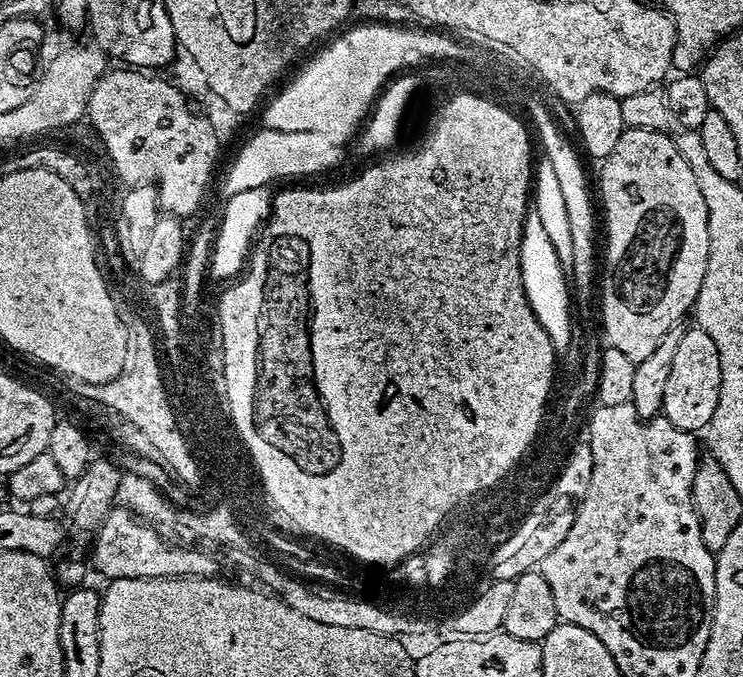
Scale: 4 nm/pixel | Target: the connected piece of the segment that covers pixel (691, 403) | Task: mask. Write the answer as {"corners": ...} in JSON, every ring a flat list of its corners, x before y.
{"corners":[[699,326,689,327,682,334,682,342,678,342,674,362,670,365,663,415,674,422,674,426,693,434,699,433,699,428,707,429,712,423,714,410,718,410,721,386,722,366,718,358,718,346,714,346,714,338,710,338,710,334,706,334,706,330]]}

